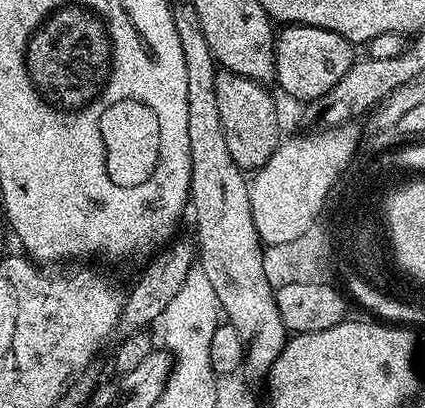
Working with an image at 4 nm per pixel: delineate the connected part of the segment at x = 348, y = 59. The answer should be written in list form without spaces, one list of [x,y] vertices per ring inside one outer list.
[[[289,24],[276,32],[276,79],[275,83],[288,96],[299,102],[322,98],[338,82],[342,82],[342,74],[350,70],[354,63],[354,45],[346,38],[334,34],[330,30],[322,30],[318,26],[305,24]]]

